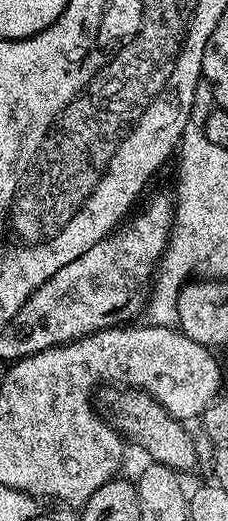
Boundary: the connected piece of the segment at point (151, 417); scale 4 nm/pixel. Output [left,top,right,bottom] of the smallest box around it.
[99,389,197,473]

